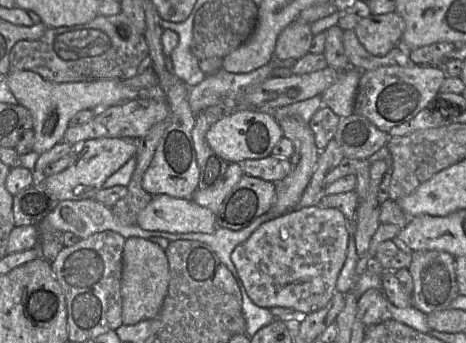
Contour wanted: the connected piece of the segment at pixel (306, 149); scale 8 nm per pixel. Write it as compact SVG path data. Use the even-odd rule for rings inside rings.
M291 116L278 123L283 135L293 142L294 153L290 158L289 174L282 181L273 182L276 184L276 197L270 211L274 218L299 209L297 204L311 180L320 153L309 123Z

